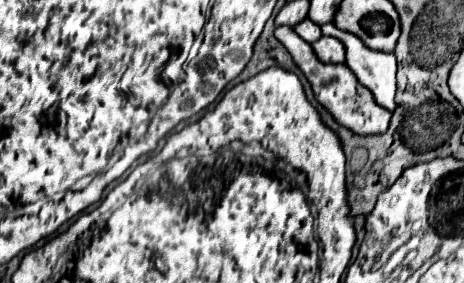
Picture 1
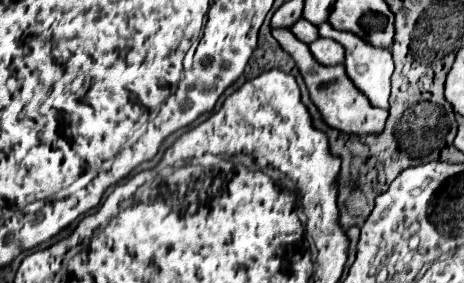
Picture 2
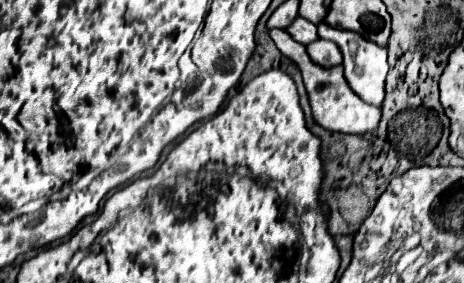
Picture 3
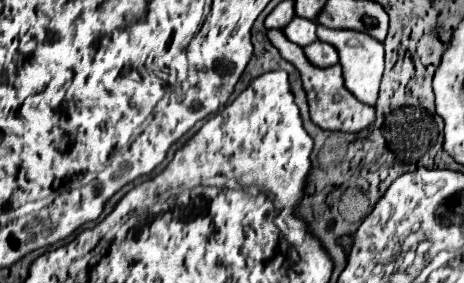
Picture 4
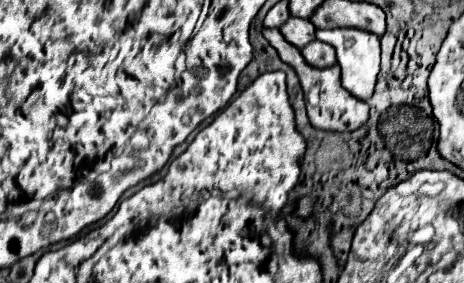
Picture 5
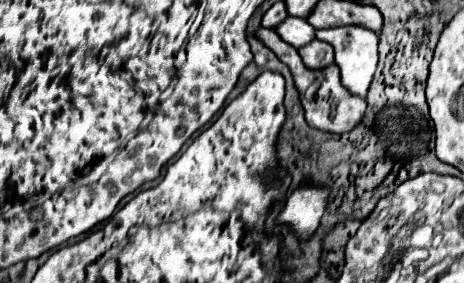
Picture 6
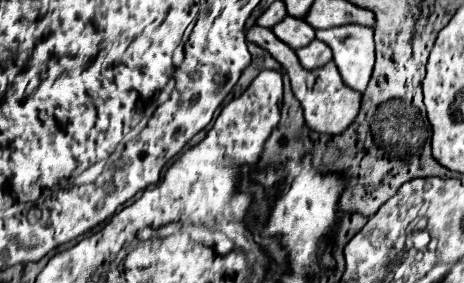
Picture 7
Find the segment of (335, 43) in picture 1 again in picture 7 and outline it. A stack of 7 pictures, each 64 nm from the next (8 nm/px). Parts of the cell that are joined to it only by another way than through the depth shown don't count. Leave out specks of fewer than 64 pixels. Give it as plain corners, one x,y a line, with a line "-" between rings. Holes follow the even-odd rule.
312,40
312,44
296,50
296,54
300,58
300,64
306,70
322,68
324,64
328,64
332,60
332,50
324,42
320,42
320,40

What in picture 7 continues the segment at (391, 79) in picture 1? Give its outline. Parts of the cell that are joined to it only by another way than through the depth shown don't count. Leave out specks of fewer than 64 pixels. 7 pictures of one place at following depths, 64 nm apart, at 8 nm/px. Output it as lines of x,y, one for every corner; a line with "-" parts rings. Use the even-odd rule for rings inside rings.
348,24
318,30
316,38
332,48
344,84
362,94
374,70
374,30
368,26

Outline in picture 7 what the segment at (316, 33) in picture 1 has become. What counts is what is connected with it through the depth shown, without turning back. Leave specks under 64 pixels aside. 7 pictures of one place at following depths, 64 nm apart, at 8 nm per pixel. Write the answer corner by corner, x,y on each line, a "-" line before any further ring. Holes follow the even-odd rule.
286,16
282,22
278,22
274,28
274,34
286,42
290,48
298,50
304,48
306,44
310,44
316,36
314,36
314,28
302,20
302,18
294,18
294,16

